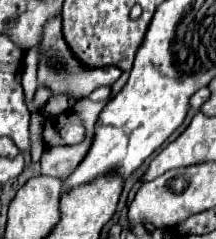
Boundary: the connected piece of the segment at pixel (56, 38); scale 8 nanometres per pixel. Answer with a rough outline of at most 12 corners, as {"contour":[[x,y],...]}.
{"contour":[[61,17],[45,25],[39,83],[83,99],[121,77],[117,67],[87,69],[69,51]]}

